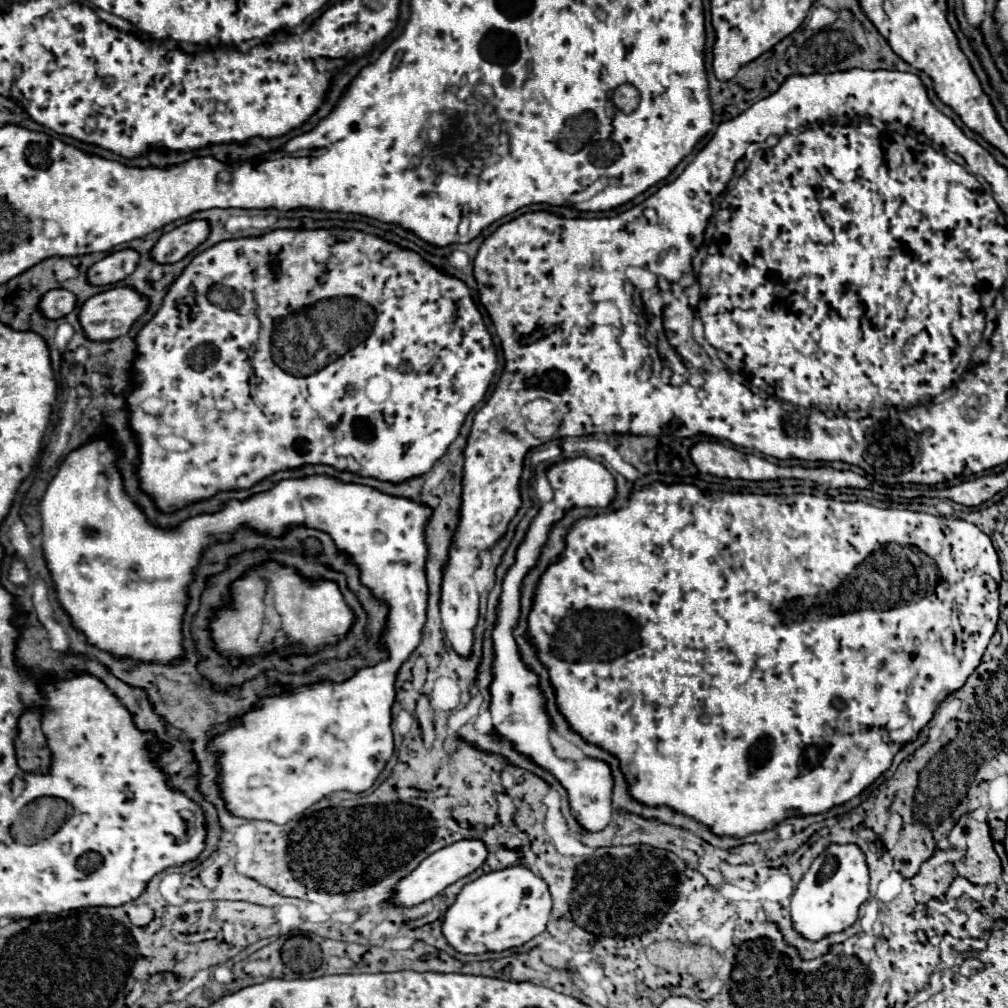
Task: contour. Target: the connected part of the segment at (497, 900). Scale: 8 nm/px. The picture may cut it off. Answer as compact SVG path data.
M510 866L468 882L458 894L456 902L448 908L442 922L442 932L458 952L502 952L522 946L536 934L544 932L550 910L552 898L548 884L524 866Z

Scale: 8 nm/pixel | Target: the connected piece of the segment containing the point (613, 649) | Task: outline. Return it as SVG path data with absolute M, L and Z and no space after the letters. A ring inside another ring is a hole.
M656 482L650 488L632 492L628 508L582 518L574 524L566 536L562 562L548 566L538 584L534 606L528 616L528 636L538 648L538 658L550 670L558 708L570 722L572 730L576 730L586 742L598 744L620 758L622 772L630 782L630 794L638 802L648 806L670 806L676 812L684 812L710 826L718 836L742 838L752 832L768 830L788 816L826 812L870 786L892 764L896 750L902 746L900 742L892 742L890 730L902 730L908 726L912 730L908 738L914 740L932 720L938 704L948 694L962 688L966 678L980 664L982 654L996 632L1000 580L1000 562L990 538L974 524L958 518L906 509L876 508L867 502L838 502L834 498L804 493L790 496L704 494L692 484L668 486ZM708 798L712 798L710 804L716 810L712 820L708 816Z

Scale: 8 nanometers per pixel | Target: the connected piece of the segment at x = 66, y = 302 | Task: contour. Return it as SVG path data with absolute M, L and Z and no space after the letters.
M64 288L50 290L42 298L42 312L44 316L50 316L50 318L64 318L74 310L74 306L76 306L76 296Z

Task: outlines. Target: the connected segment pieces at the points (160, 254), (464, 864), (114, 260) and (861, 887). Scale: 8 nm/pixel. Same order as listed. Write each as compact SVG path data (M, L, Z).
M190 220L182 226L176 226L154 246L154 260L162 260L162 264L178 262L194 248L198 248L208 238L208 234L208 220Z
M458 840L434 854L430 854L426 860L420 862L420 866L408 874L406 878L402 878L396 888L394 888L394 898L392 902L398 904L398 906L416 906L424 900L430 900L434 898L436 894L440 894L446 886L454 884L456 880L472 874L474 870L478 870L484 862L486 862L486 856L488 856L488 848L482 840Z
M132 248L112 252L88 270L88 280L90 284L96 284L96 286L116 284L134 272L134 268L138 266L138 260L140 260L140 254Z
M830 844L808 868L792 896L794 928L808 940L820 940L826 934L840 932L856 922L858 908L868 900L868 864L866 854L856 844Z

